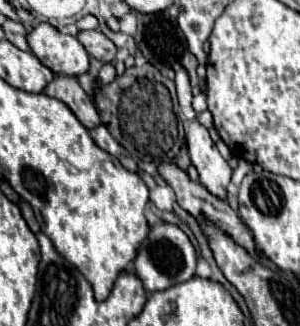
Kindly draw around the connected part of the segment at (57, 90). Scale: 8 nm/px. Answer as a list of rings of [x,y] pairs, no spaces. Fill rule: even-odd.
[[[59,74],[59,76],[55,76],[55,80],[45,88],[45,94],[51,96],[51,98],[57,98],[57,100],[61,100],[61,102],[65,102],[85,128],[91,130],[91,128],[95,128],[95,126],[101,124],[99,112],[97,112],[93,100],[85,94],[85,90],[79,86],[77,80]]]

